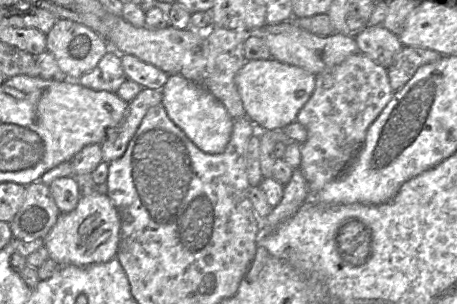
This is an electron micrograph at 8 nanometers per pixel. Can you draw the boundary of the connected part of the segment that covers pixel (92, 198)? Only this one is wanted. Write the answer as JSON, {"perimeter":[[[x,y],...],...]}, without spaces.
{"perimeter":[[[93,191],[87,195],[81,195],[77,206],[70,212],[60,213],[55,225],[43,238],[43,246],[47,249],[49,258],[62,265],[93,265],[107,262],[116,258],[120,241],[120,217],[107,194]]]}

